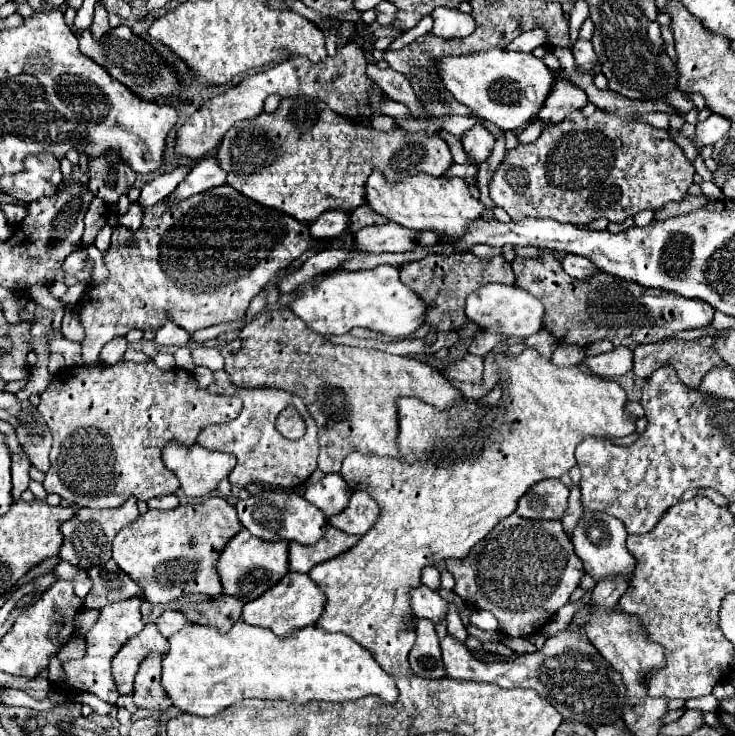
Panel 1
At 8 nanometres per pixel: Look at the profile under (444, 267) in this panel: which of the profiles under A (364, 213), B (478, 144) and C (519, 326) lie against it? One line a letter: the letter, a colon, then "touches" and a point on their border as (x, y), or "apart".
A: apart
B: apart
C: touches (478, 288)

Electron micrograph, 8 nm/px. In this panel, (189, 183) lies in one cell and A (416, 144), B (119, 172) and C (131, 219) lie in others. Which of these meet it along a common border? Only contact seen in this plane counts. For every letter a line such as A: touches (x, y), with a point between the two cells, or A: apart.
A: touches (221, 168)
B: apart
C: apart

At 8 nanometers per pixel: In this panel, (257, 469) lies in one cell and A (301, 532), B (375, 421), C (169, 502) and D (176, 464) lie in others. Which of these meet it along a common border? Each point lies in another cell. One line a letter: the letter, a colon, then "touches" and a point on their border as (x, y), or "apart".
A: touches (274, 487)
B: touches (289, 392)
C: apart
D: touches (220, 450)

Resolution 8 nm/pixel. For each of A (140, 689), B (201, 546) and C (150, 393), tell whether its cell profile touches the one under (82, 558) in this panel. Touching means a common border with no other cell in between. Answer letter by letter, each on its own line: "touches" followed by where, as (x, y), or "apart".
A: apart
B: touches (117, 534)
C: touches (109, 507)

